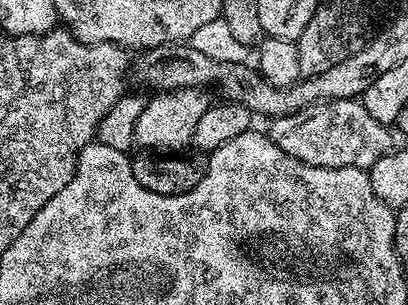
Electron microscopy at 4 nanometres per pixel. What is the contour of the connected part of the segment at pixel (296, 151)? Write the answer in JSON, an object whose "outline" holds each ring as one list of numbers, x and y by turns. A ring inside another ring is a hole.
{"outline":[[361,99,325,100,310,104,304,110,287,116,276,116,269,121,268,135,284,154,305,164,321,168,365,168,374,165,386,152,391,151,391,129,376,122,363,106]]}

